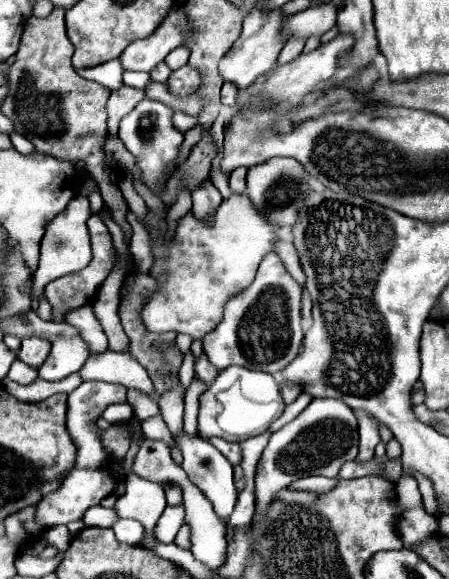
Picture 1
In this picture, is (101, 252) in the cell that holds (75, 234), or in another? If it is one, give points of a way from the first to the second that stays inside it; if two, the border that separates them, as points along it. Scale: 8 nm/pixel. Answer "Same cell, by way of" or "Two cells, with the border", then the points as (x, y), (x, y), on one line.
Two cells, with the border (44, 297), (45, 288), (48, 283), (64, 275), (85, 269), (86, 265), (90, 263), (91, 239), (87, 222), (93, 214)

